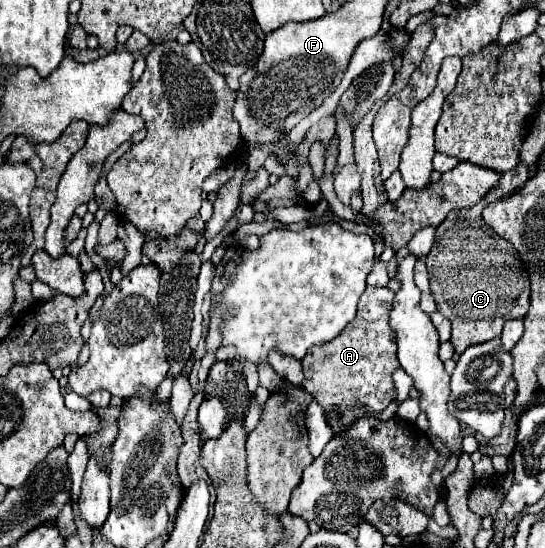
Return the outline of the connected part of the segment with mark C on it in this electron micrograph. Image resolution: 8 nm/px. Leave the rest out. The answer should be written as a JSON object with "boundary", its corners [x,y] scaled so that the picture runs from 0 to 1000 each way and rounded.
{"boundary":[[[945,301],[919,319],[916,334],[875,374],[824,389],[824,396],[802,414],[798,443],[780,480],[802,568],[828,586],[828,626],[842,648],[864,630],[916,615],[927,586],[960,582],[971,564],[971,498],[963,495],[952,462],[934,440],[901,422],[883,396],[886,378],[956,345],[967,327],[967,301]]]}

